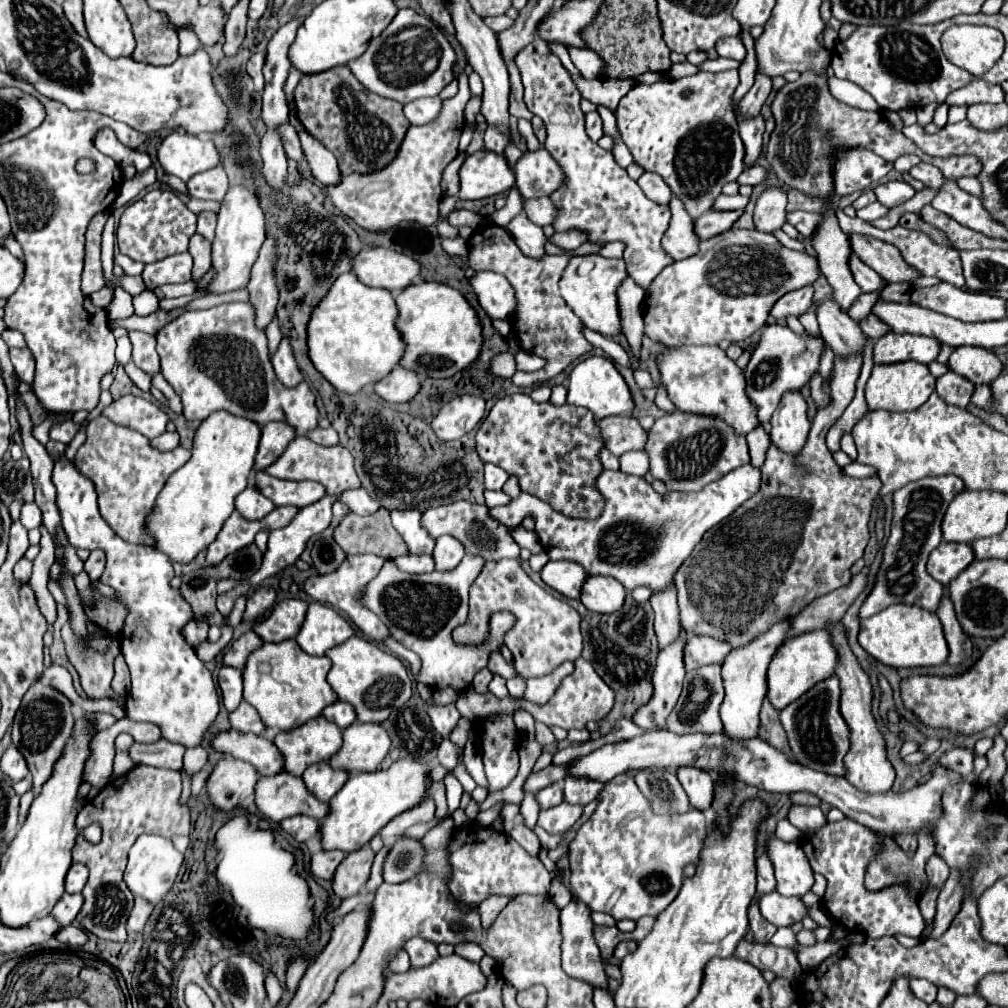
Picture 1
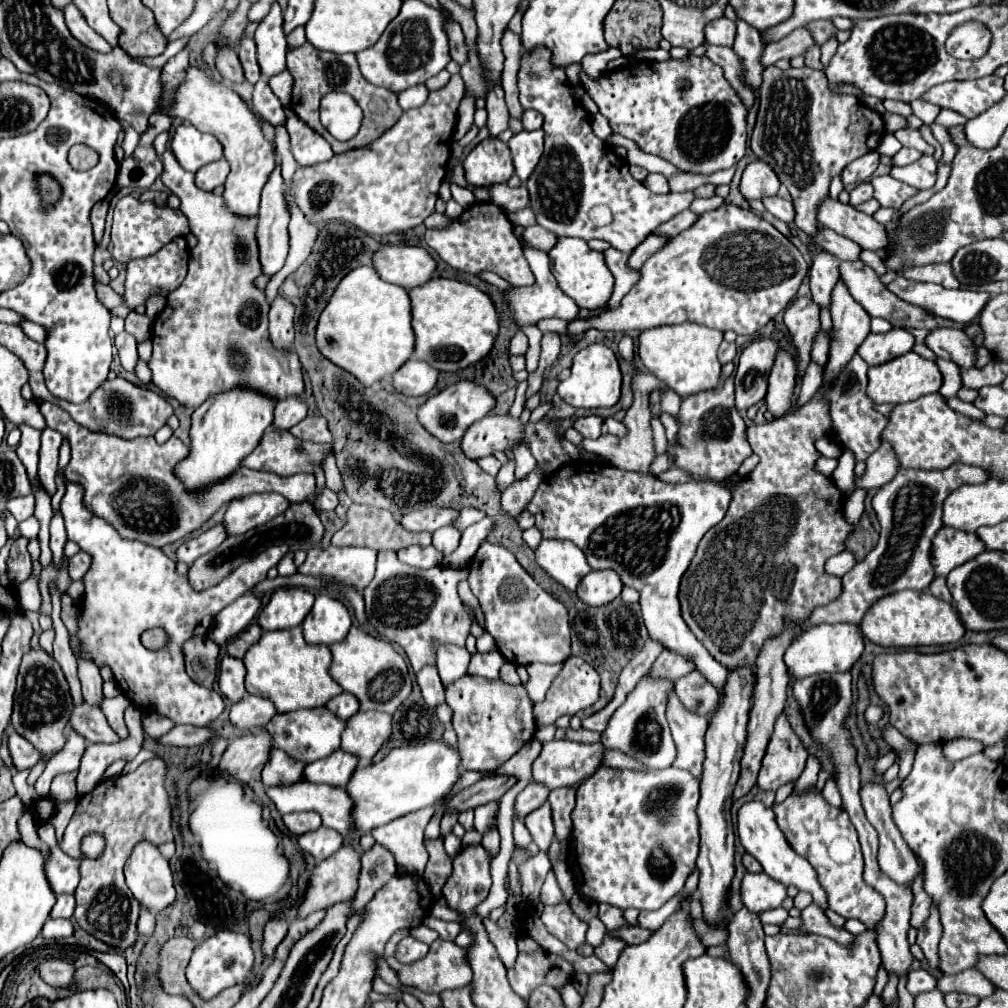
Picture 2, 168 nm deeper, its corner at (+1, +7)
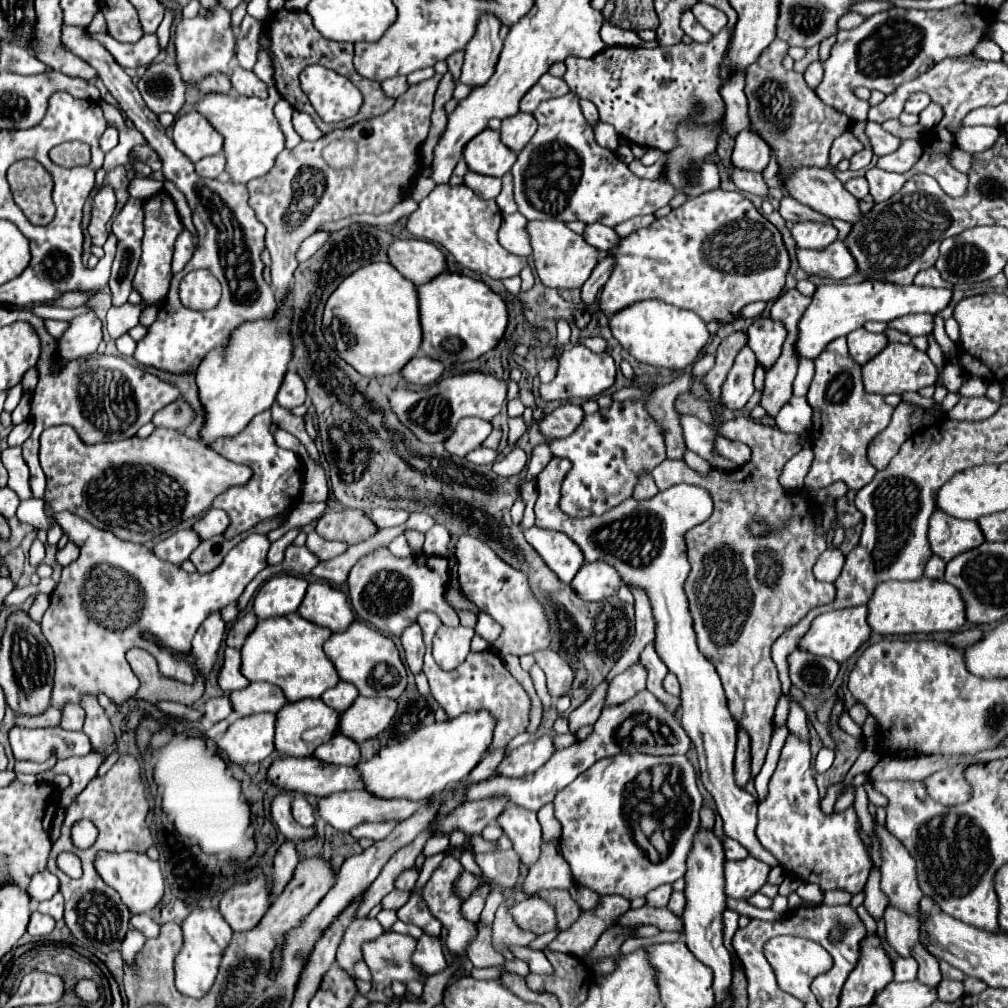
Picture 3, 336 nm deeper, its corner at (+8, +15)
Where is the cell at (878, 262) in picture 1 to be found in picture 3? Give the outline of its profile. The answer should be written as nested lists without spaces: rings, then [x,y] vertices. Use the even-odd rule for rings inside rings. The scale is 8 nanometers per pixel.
[[[805,167],[805,169],[799,169],[795,175],[785,175],[783,185],[791,197],[795,197],[803,205],[815,209],[817,213],[821,213],[829,219],[841,219],[841,221],[847,221],[849,225],[855,225],[861,221],[859,199],[853,199],[853,195],[843,189],[843,183],[835,177],[835,173],[831,169]]]

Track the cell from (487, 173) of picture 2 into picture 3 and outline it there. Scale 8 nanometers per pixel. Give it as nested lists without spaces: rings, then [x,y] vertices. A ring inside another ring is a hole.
[[[485,129],[475,135],[463,149],[467,167],[479,175],[503,177],[515,163],[515,153],[507,149],[501,139],[499,131]]]

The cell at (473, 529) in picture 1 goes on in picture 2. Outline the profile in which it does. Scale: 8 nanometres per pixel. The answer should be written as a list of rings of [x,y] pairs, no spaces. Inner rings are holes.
[[[428,507],[428,509],[420,509],[408,515],[400,517],[400,525],[404,525],[404,529],[408,531],[430,531],[434,533],[436,529],[450,525],[450,521],[458,515],[456,509],[442,509],[442,507]]]

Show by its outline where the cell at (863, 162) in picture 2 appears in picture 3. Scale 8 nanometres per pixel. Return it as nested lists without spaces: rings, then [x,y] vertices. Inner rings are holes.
[[[859,151],[859,153],[855,153],[853,157],[851,157],[851,169],[853,171],[859,171],[859,169],[863,169],[863,167],[867,167],[869,165],[869,161],[871,161],[871,151]]]

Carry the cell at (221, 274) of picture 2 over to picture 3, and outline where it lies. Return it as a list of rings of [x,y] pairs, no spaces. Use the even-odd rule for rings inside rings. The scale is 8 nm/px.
[[[63,25],[61,37],[65,47],[69,47],[77,57],[87,61],[97,71],[107,91],[117,99],[121,111],[135,123],[135,127],[143,133],[151,149],[161,157],[163,177],[175,183],[175,187],[185,195],[191,207],[193,225],[199,237],[197,249],[189,259],[189,263],[185,265],[185,269],[173,277],[169,293],[163,305],[159,305],[157,319],[149,325],[147,335],[137,343],[135,361],[145,367],[153,367],[175,375],[195,373],[199,363],[211,349],[229,345],[231,333],[239,325],[243,325],[245,321],[269,319],[273,317],[273,313],[277,313],[277,301],[273,297],[273,291],[269,283],[265,283],[261,277],[263,263],[259,255],[265,249],[265,225],[255,217],[255,211],[249,205],[249,191],[245,185],[221,183],[217,179],[205,179],[195,173],[193,163],[179,153],[179,149],[173,145],[173,139],[157,121],[157,115],[147,109],[145,101],[137,93],[137,87],[131,81],[131,77],[125,73],[125,69],[111,57],[111,53],[107,53],[107,49],[97,39],[91,39],[85,27]],[[203,267],[219,279],[223,287],[223,295],[217,307],[209,311],[195,311],[179,301],[177,291],[179,291],[181,277],[185,277],[193,269],[203,269]]]

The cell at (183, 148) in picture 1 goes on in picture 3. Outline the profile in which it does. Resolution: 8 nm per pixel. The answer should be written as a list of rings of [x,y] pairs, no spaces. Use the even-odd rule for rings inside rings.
[[[197,111],[177,117],[171,127],[171,139],[193,163],[203,157],[217,155],[223,149],[223,137],[209,121],[205,121],[205,117],[199,117]]]

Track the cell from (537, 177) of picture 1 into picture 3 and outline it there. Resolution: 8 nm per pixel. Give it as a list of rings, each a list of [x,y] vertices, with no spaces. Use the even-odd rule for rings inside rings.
[[[515,113],[501,123],[501,141],[515,153],[521,153],[523,147],[529,143],[533,133],[537,131],[537,121],[533,115]]]

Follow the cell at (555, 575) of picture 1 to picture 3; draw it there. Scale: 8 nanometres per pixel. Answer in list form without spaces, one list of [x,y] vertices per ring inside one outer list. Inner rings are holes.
[[[531,527],[525,531],[525,539],[563,583],[571,583],[585,563],[581,549],[561,531]]]

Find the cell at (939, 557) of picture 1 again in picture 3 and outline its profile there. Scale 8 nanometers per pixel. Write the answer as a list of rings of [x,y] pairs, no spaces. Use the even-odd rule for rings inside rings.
[[[939,509],[929,519],[929,543],[931,551],[945,563],[959,553],[975,549],[981,545],[983,533],[975,521],[961,521],[941,513]]]

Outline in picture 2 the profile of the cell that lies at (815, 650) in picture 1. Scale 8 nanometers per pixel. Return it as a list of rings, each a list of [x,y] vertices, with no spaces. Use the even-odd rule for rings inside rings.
[[[822,623],[816,625],[812,629],[808,629],[806,633],[802,633],[796,641],[792,641],[792,645],[788,647],[784,661],[788,671],[796,677],[808,677],[814,673],[840,673],[840,671],[850,671],[852,665],[860,659],[864,651],[864,637],[860,633],[858,625],[852,623]]]

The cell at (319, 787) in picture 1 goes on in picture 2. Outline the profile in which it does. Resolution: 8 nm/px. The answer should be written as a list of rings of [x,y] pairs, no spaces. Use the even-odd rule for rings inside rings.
[[[338,749],[336,753],[306,765],[304,775],[312,783],[326,783],[326,785],[342,785],[344,787],[350,781],[356,765],[358,765],[358,759],[352,753]]]

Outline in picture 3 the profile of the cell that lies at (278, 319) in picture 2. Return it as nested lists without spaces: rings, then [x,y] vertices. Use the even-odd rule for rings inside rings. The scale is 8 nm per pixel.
[[[435,75],[427,81],[421,81],[417,85],[411,85],[407,89],[407,93],[403,93],[393,109],[389,109],[385,115],[361,121],[349,129],[337,129],[325,137],[321,137],[315,143],[299,143],[295,149],[285,149],[279,153],[273,169],[259,177],[249,181],[247,189],[249,189],[249,205],[253,205],[257,219],[267,227],[267,237],[265,237],[265,245],[271,253],[271,285],[275,289],[275,299],[277,303],[285,303],[291,287],[293,287],[293,271],[297,269],[297,259],[295,253],[301,245],[303,239],[307,239],[309,235],[313,235],[317,231],[317,227],[323,221],[337,221],[337,219],[345,219],[351,215],[363,215],[363,213],[371,213],[371,215],[381,215],[391,211],[397,203],[403,201],[405,195],[411,193],[411,183],[417,181],[419,173],[421,173],[421,147],[427,139],[429,127],[431,127],[431,113],[433,113],[433,97],[437,93],[437,85],[441,81],[443,75]],[[337,139],[351,139],[357,145],[357,161],[351,167],[345,169],[333,169],[325,163],[323,159],[323,149]]]

